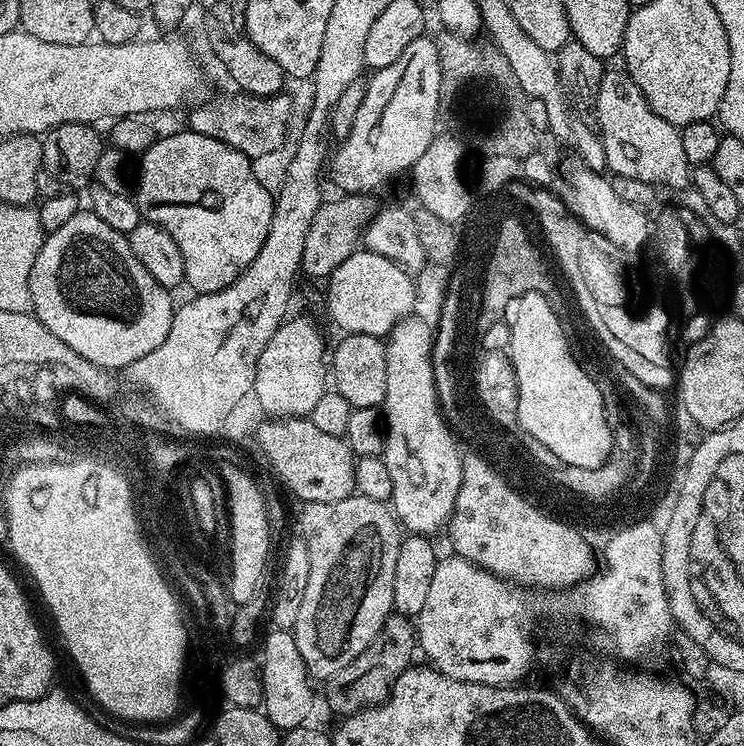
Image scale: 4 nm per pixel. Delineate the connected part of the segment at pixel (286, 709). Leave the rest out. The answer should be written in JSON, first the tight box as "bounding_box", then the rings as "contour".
{"bounding_box":[258,630,313,730],"contour":[[[272,630],[264,640],[264,657],[259,657],[258,663],[264,687],[262,710],[268,715],[270,722],[281,730],[309,723],[313,681],[308,675],[308,667],[302,662],[302,654],[298,654],[295,635],[288,630]]]}

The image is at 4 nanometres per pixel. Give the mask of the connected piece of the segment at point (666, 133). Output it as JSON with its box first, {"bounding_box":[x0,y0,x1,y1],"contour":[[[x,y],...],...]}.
{"bounding_box":[594,66,690,190],"contour":[[[620,66],[609,67],[600,79],[600,85],[594,89],[594,96],[594,124],[605,146],[609,173],[617,172],[618,175],[625,176],[625,181],[628,182],[634,179],[648,182],[660,190],[681,190],[689,187],[690,165],[685,151],[682,150],[681,129],[666,122],[666,118],[658,118],[658,114],[654,114],[629,72]]]}

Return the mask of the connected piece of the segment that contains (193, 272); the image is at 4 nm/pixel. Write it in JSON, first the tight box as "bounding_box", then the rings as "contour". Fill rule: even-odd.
{"bounding_box":[134,130,273,293],"contour":[[[191,130],[172,132],[169,136],[153,139],[152,145],[139,157],[140,181],[134,199],[141,217],[156,224],[178,246],[184,263],[184,279],[193,293],[217,292],[244,273],[254,262],[272,221],[273,193],[256,177],[253,161],[238,150]]]}

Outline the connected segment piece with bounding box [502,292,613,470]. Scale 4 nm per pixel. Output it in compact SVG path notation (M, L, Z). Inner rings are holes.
M528 292L514 297L506 306L503 323L508 323L508 344L512 347L510 359L517 374L518 420L526 430L538 438L549 450L558 454L563 464L586 467L594 470L608 460L613 435L609 431L604 416L602 394L594 381L583 373L584 364L572 357L572 348L568 345L568 336L556 317L553 301L542 293Z

